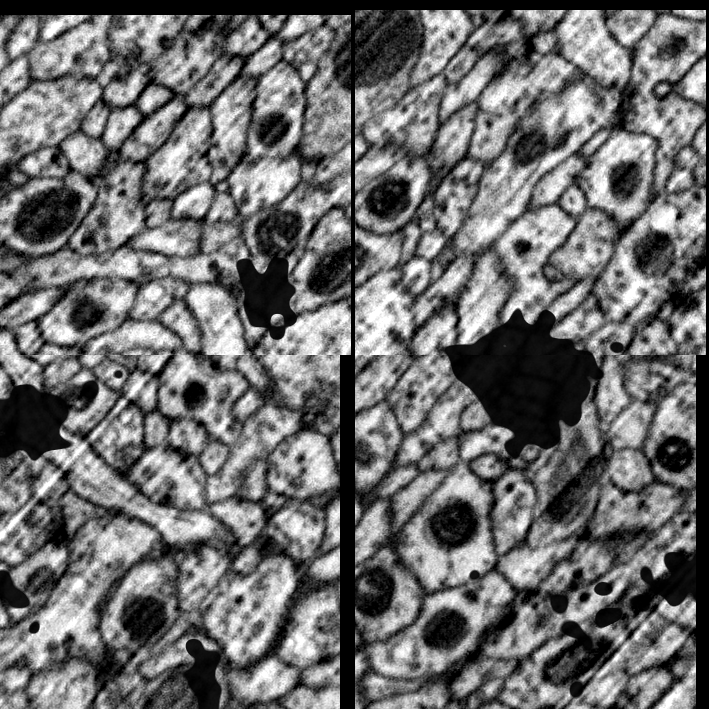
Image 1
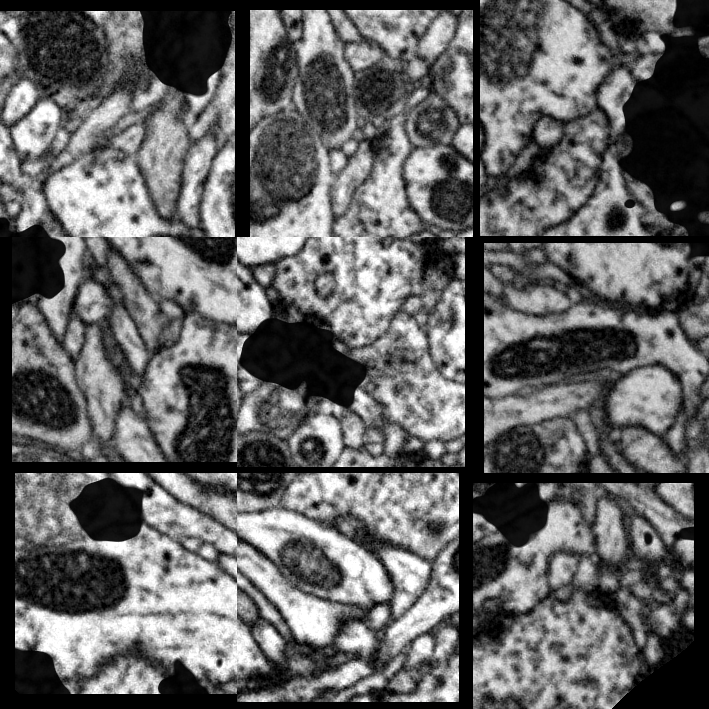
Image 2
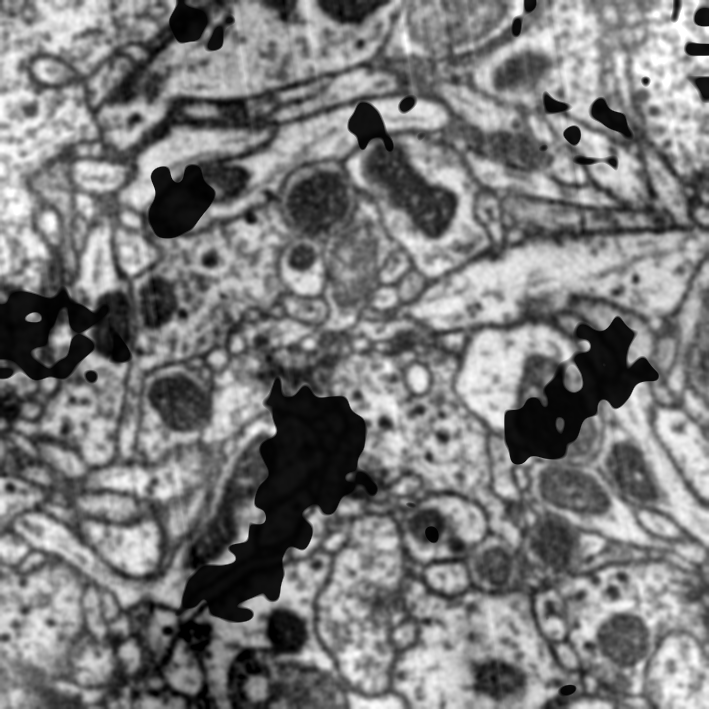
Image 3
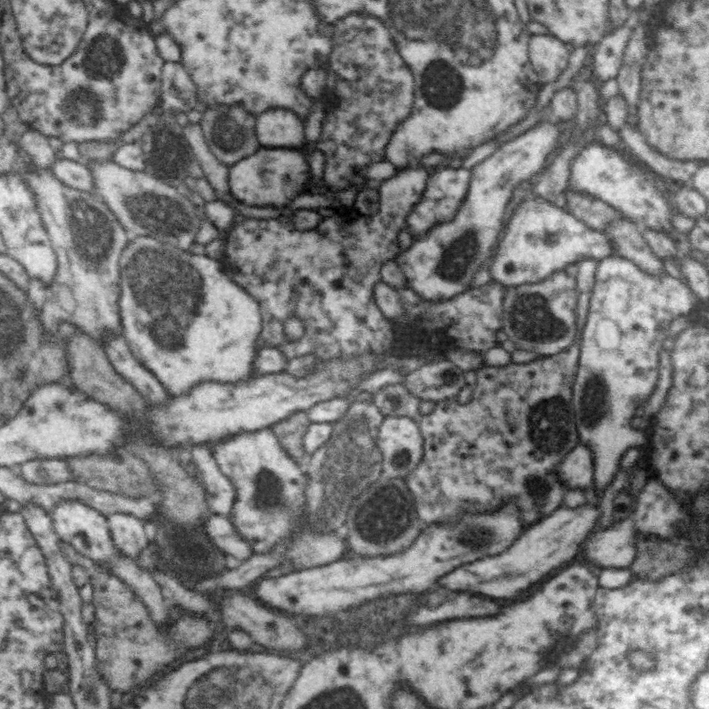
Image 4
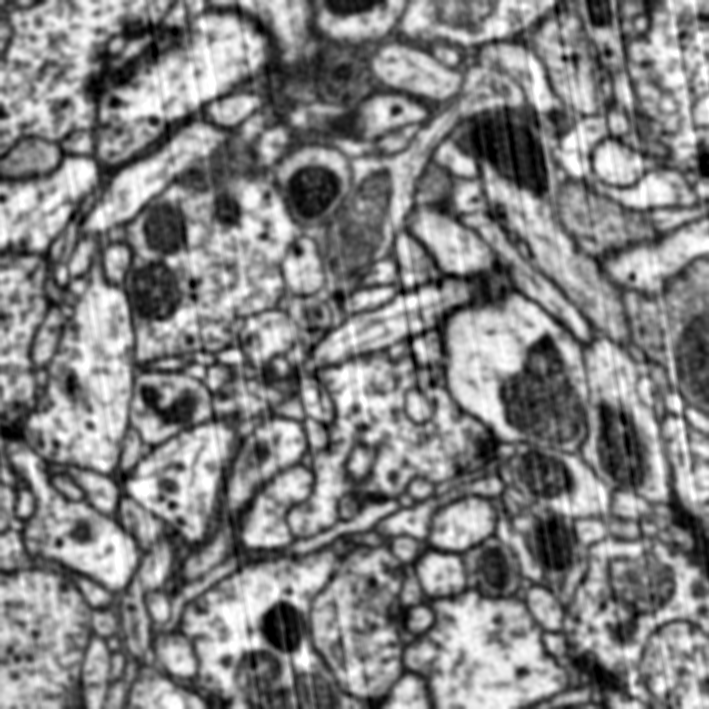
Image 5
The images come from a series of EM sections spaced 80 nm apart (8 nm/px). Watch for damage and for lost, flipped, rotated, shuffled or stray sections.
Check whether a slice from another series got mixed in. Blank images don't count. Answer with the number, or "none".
1

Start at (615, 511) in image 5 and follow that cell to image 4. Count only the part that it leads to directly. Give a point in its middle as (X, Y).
(72, 173)

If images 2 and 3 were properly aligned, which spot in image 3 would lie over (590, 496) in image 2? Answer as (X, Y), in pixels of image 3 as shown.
(90, 456)

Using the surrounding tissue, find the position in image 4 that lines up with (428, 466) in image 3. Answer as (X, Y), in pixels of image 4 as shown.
(288, 239)

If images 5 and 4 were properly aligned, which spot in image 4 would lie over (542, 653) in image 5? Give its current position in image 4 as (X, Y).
(186, 45)

